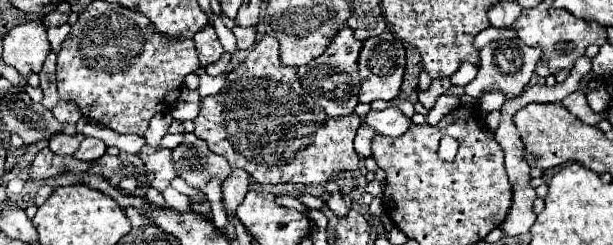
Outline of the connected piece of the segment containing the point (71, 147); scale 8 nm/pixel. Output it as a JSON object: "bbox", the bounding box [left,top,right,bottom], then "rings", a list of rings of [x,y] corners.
{"bbox":[49,134,81,156],"rings":[[[55,134],[49,142],[49,150],[59,156],[73,156],[81,144],[81,136],[67,136],[67,134]]]}

